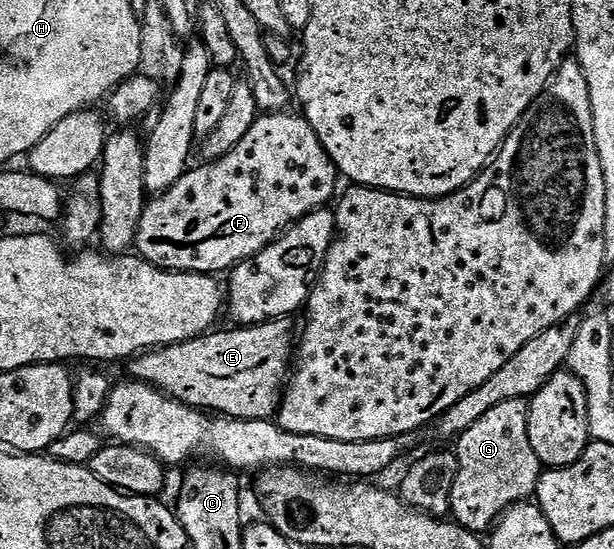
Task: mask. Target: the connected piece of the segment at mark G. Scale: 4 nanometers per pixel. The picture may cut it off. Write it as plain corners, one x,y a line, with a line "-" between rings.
525,399
506,400
490,408
482,420
466,428
466,432
455,439
454,453
458,460
458,476
454,476
450,514
466,529
491,531
500,515
535,495
542,467
530,445
528,402

